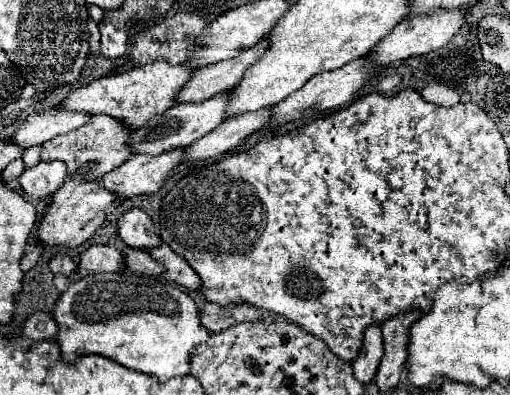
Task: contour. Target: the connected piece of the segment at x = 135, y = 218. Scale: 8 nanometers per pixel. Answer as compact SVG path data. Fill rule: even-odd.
M131 209L129 213L125 213L125 217L121 217L119 237L127 247L141 251L161 245L161 237L155 233L151 217L141 209Z

